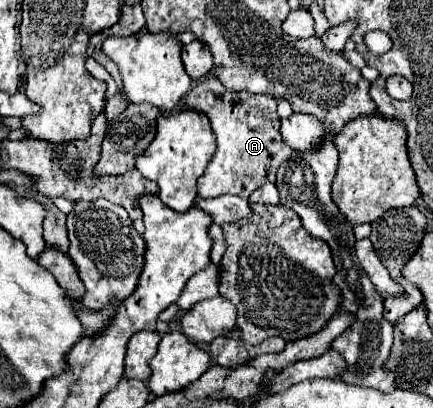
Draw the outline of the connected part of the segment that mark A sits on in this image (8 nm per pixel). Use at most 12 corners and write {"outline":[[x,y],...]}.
{"outline":[[216,77],[184,105],[210,119],[218,149],[200,197],[248,199],[292,153],[276,99]]}

